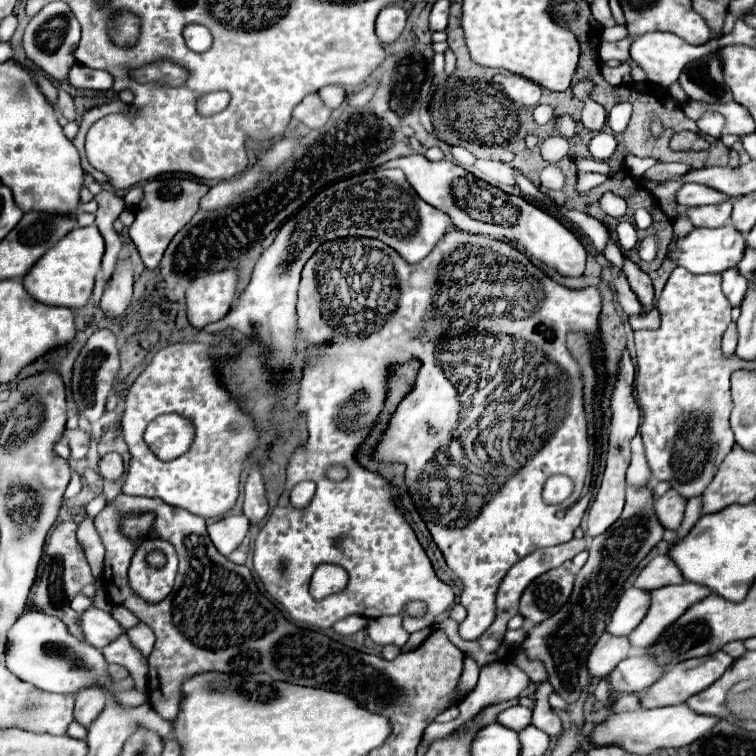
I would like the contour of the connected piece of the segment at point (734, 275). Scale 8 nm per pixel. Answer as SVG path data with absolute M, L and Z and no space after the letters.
M736 268L722 272L722 278L724 278L722 290L724 290L726 298L730 300L732 306L740 306L744 300L744 292L746 292L746 280L738 274Z

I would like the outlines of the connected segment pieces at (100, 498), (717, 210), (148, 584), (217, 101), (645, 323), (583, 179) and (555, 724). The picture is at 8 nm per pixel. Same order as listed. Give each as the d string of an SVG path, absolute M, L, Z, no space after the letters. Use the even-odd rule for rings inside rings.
M98 494L98 496L94 496L94 498L88 502L88 506L86 506L86 514L90 514L90 516L98 516L98 512L100 512L104 506L106 506L106 496L104 496L104 494Z
M724 202L718 206L682 206L682 214L688 216L696 228L720 228L724 224L722 220L730 220L732 202Z
M144 540L132 558L132 564L128 570L128 582L136 596L144 598L150 604L156 604L170 594L176 570L178 570L178 558L170 542ZM152 550L160 550L166 556L166 564L162 568L154 568L146 562L146 556Z
M212 92L199 98L197 102L197 110L199 114L208 116L208 114L216 114L222 112L230 102L230 94L228 92Z
M650 308L638 316L628 318L632 330L642 330L642 328L658 328L660 326L660 314L658 308Z
M578 174L578 184L576 184L576 190L580 190L582 194L584 192L588 192L588 190L592 190L594 186L598 186L598 184L602 184L606 180L606 176L602 176L602 174Z
M550 682L538 684L538 690L536 690L536 706L534 706L534 714L532 714L532 724L536 728L544 730L548 736L558 736L562 732L562 720L552 710L552 706L548 704L548 694L550 692L552 692Z

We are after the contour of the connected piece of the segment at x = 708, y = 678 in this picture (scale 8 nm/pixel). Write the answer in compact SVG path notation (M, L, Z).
M718 650L716 654L704 656L704 658L692 658L688 662L680 662L676 664L672 670L668 670L656 684L652 684L650 688L646 688L640 698L642 698L642 708L658 708L658 706L672 706L672 704L682 704L686 702L690 696L706 690L710 684L714 684L724 672L726 668L734 662L732 656L728 656L726 652Z

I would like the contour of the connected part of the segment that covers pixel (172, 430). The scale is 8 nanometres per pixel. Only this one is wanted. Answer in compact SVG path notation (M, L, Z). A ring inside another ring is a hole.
M164 414L152 420L146 428L146 444L160 460L174 460L182 456L194 438L194 426L190 420L178 414Z

